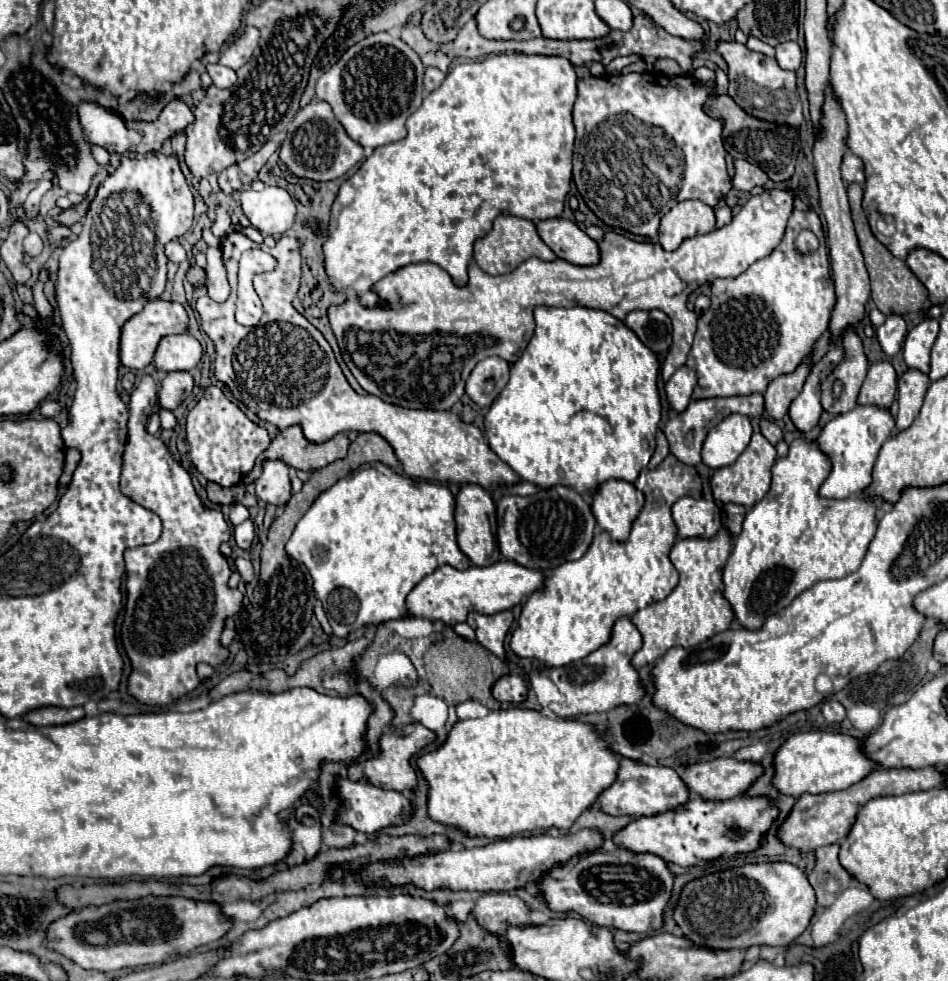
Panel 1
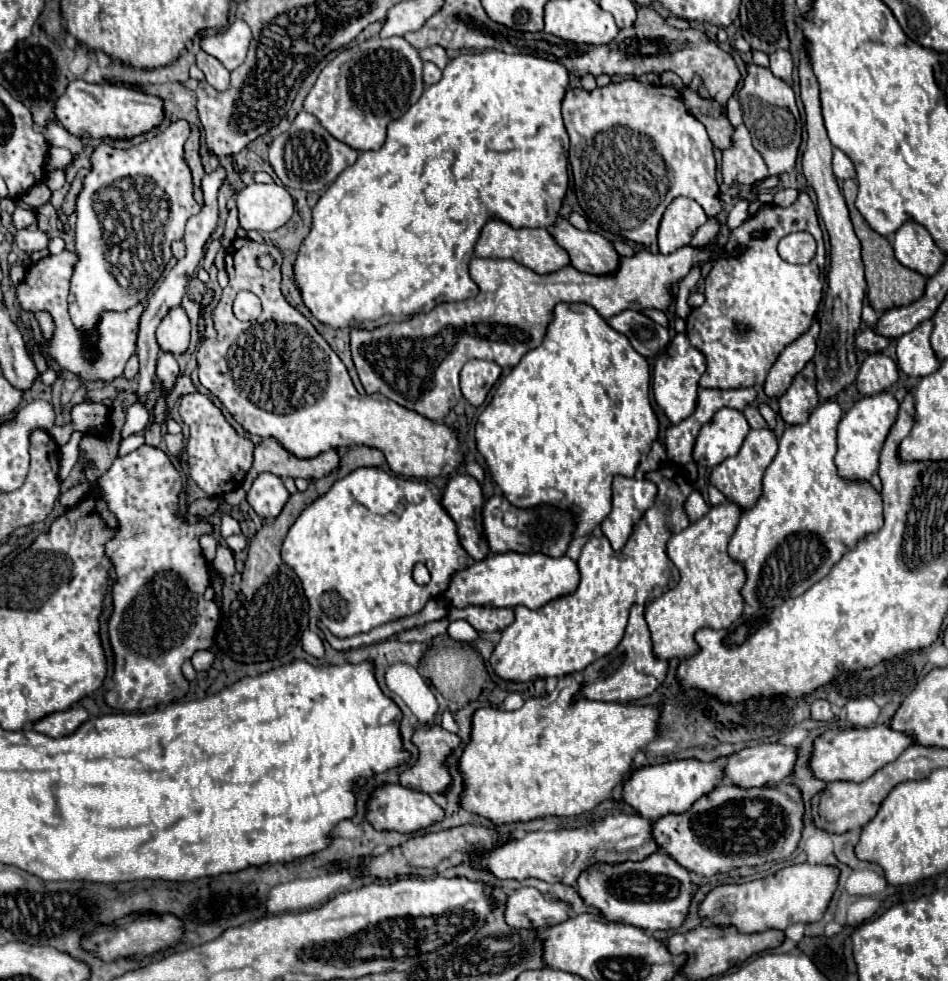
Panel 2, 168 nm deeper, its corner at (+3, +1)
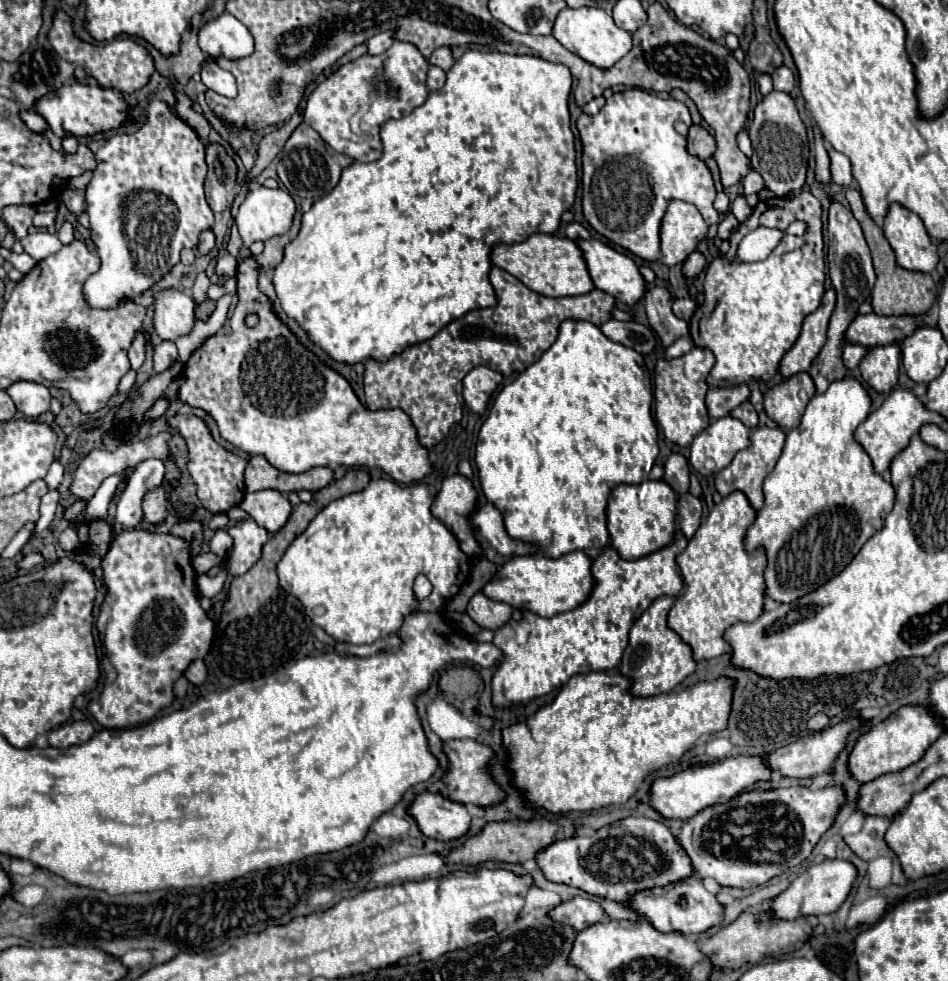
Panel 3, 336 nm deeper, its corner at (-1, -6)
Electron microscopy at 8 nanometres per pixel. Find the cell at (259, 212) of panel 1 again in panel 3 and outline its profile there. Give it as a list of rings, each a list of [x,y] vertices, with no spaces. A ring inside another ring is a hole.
[[[263,185],[253,187],[247,193],[247,197],[241,203],[239,213],[235,217],[235,223],[237,223],[241,239],[243,239],[243,247],[237,253],[237,261],[243,261],[243,259],[251,257],[249,247],[255,241],[265,241],[265,239],[271,239],[275,235],[285,235],[291,229],[293,215],[295,215],[295,201],[293,201],[293,197],[287,191],[283,191],[283,189],[267,189]]]

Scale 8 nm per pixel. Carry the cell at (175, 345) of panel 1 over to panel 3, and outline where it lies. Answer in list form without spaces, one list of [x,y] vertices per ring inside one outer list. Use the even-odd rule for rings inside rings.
[[[167,287],[155,293],[153,297],[153,329],[165,341],[175,341],[181,335],[187,335],[193,327],[193,299],[175,289]]]

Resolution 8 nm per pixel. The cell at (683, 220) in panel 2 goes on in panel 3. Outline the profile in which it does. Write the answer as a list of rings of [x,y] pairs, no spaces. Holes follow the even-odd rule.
[[[671,201],[661,219],[661,261],[667,267],[683,263],[707,237],[709,225],[695,205]]]

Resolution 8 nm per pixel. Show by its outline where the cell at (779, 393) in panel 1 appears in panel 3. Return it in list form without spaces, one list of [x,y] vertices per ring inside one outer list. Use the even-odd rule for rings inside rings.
[[[829,287],[825,291],[817,311],[813,311],[813,313],[809,313],[805,317],[799,339],[785,353],[785,357],[781,361],[783,377],[791,377],[793,373],[807,371],[811,367],[811,361],[817,357],[817,353],[821,351],[821,347],[823,347],[823,343],[827,339],[827,325],[829,325],[831,313],[835,309],[835,299],[837,299],[835,289]]]

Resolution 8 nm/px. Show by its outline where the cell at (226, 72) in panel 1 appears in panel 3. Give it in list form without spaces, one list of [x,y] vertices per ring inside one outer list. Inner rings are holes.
[[[207,61],[203,71],[201,71],[201,81],[205,83],[207,89],[225,95],[225,97],[235,97],[237,95],[237,85],[235,85],[235,77],[221,69],[215,61]]]

